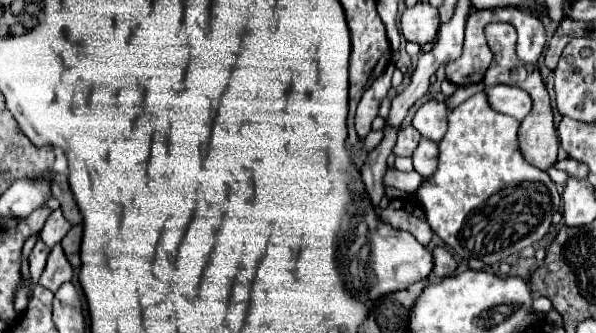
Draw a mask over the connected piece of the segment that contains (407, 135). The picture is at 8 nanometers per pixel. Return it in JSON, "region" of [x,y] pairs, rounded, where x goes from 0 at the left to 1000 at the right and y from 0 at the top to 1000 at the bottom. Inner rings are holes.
{"region":[[[696,381],[669,387],[666,435],[663,435],[659,459],[663,459],[663,465],[669,465],[669,471],[690,471],[690,465],[693,465],[693,453],[700,447],[703,417],[706,417],[706,399],[703,399]]]}

